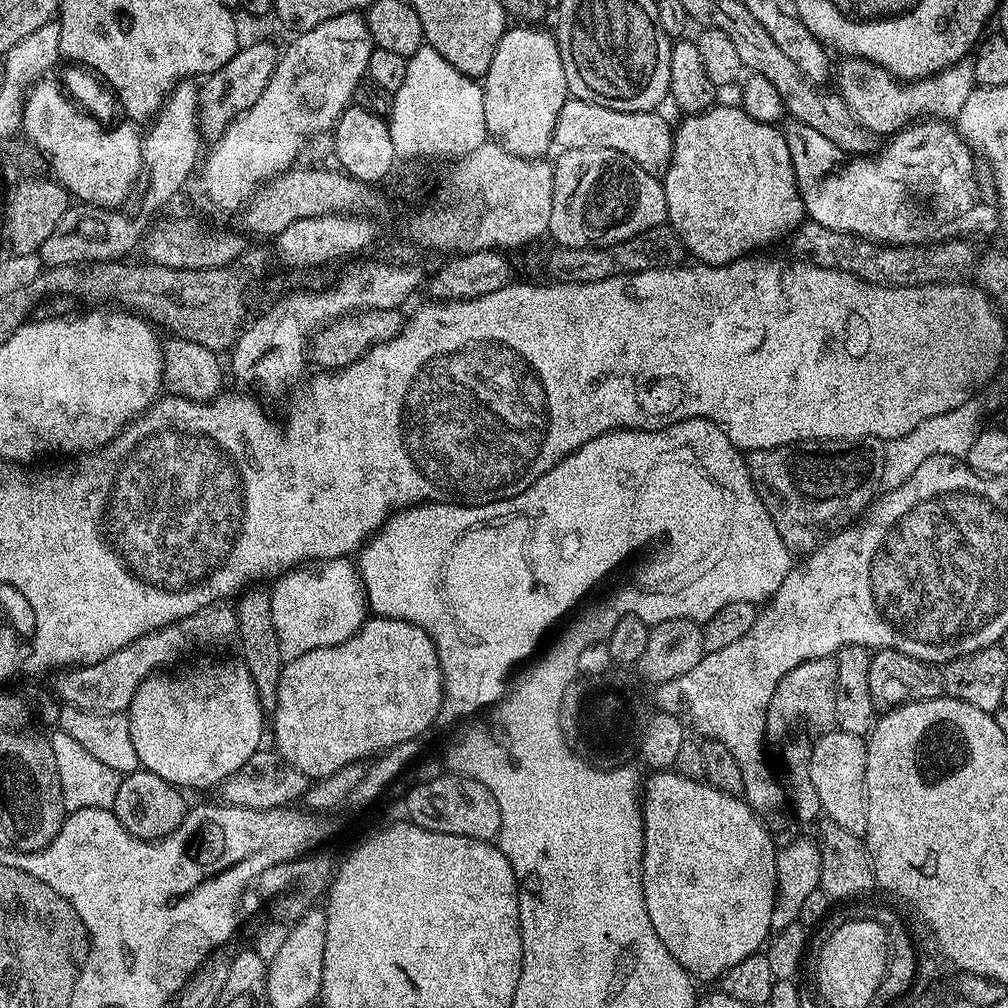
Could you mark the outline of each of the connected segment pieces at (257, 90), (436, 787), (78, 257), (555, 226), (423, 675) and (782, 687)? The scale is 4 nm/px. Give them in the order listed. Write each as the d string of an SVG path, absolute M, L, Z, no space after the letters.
M248 44L241 47L218 70L214 70L203 81L198 96L198 128L205 137L219 138L224 131L240 117L241 112L250 110L262 98L262 90L266 90L268 79L274 74L278 48L272 44Z
M459 774L443 775L436 776L433 780L424 778L413 783L416 785L409 790L408 797L404 800L404 808L408 811L407 819L438 834L458 834L475 840L495 841L500 835L500 815L494 794L490 794L482 782L474 782L474 778Z
M77 203L70 206L66 210L66 214L62 214L62 222L58 222L58 226L54 226L54 234L50 234L50 238L46 238L46 242L42 242L39 250L39 257L45 265L57 268L58 266L66 266L67 264L93 264L94 262L110 262L111 260L124 260L136 248L136 243L141 243L142 232L140 236L140 228L128 216L123 216L123 211L113 210L110 208L97 208L95 204Z
M602 146L566 148L559 154L561 156L552 164L554 190L548 232L557 240L560 248L601 248L607 244L617 244L626 238L634 238L634 234L642 234L642 230L650 230L667 221L663 183L642 170L638 162L626 158L626 154Z
M368 618L360 627L360 631L355 632L345 644L315 648L310 650L310 654L302 654L302 658L294 658L285 663L284 667L280 669L280 677L276 683L276 706L270 712L270 732L271 735L272 732L276 735L274 748L280 753L283 760L290 762L290 766L298 766L298 770L302 770L302 774L306 774L309 778L319 778L334 774L338 770L342 770L342 766L347 764L355 764L358 761L373 757L375 754L383 754L399 744L420 740L423 737L423 732L431 724L433 727L437 723L443 701L444 679L442 678L442 670L438 662L436 647L432 638L426 634L426 630L405 620Z
M823 656L802 662L802 666L794 666L794 670L790 670L790 674L778 682L774 698L770 698L764 727L766 748L780 785L788 796L792 813L801 825L822 816L818 790L810 780L810 756L817 742L836 728L837 682L838 666L835 659Z

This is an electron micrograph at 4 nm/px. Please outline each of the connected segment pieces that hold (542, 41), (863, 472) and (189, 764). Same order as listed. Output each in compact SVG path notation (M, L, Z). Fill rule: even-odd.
M512 26L504 33L502 42L498 42L498 50L494 54L494 62L490 62L490 70L482 78L482 87L484 89L484 113L486 114L486 126L488 135L497 144L501 144L506 151L513 156L523 156L525 158L540 158L545 155L544 151L548 147L553 147L554 141L552 135L556 129L556 119L562 110L562 106L570 99L568 83L566 82L566 70L562 70L562 54L559 46L556 45L556 37L551 31L539 32L540 28L536 26Z
M875 438L858 441L800 440L797 444L748 452L746 459L752 485L774 522L774 530L782 534L782 542L786 542L789 552L807 554L820 547L829 536L859 521L869 505L877 499L881 491L884 444Z
M239 659L216 660L213 664L192 664L189 668L175 668L156 670L151 676L140 681L138 690L134 694L126 713L130 726L130 739L134 742L134 754L138 754L140 768L143 771L158 774L158 778L175 784L181 790L208 788L211 784L212 787L218 786L230 774L234 774L234 770L238 770L238 766L242 766L254 753L261 751L260 739L263 738L264 732L266 736L266 710L260 705L258 690L254 686L254 678L250 678L250 670L246 670L246 666Z

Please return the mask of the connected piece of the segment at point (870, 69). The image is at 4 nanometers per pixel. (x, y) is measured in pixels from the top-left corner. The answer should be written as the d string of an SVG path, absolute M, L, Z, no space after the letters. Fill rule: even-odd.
M848 58L840 68L839 95L850 106L850 110L871 132L888 138L893 134L925 118L930 120L955 121L962 110L966 98L970 98L972 89L977 87L974 78L974 66L971 59L959 60L933 76L924 76L921 80L901 82L880 68L874 62L859 58Z

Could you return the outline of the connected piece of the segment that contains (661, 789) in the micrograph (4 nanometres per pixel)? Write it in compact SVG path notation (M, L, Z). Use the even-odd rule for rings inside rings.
M656 770L651 775L642 788L646 914L650 914L662 946L674 954L689 976L716 982L730 966L738 966L742 958L761 951L773 931L778 845L747 800L726 794L704 780L680 776L675 770Z

